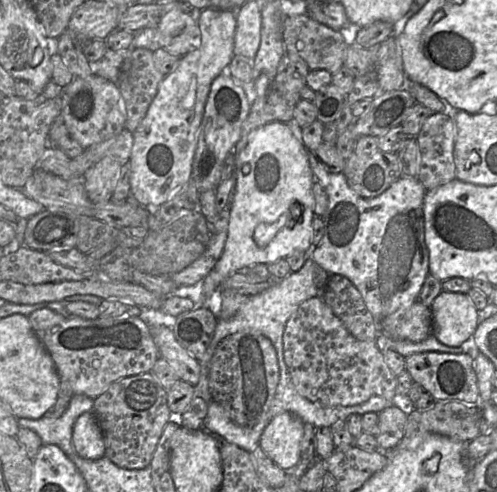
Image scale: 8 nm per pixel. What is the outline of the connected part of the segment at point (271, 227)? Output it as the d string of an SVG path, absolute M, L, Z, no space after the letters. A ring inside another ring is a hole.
M274 121L253 130L249 134L247 146L236 157L236 172L231 177L236 178L236 185L223 254L202 281L191 286L179 287L174 292L178 297L191 299L195 309L204 307L213 292L219 289L231 274L247 270L253 265L269 264L285 259L295 251L309 253L312 249L315 177L308 161L307 149L293 135L286 123ZM293 203L301 204L304 209L302 217L296 221L291 218L289 211Z

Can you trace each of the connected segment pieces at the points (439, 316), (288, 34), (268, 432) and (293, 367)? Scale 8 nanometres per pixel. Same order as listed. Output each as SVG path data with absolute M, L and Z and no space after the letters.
M442 291L431 305L432 334L444 345L459 347L473 337L479 324L478 310L466 293Z
M290 13L283 19L282 37L285 52L302 58L310 70L324 69L332 75L342 66L348 46L354 44L356 27L348 26L336 31L316 20L309 13Z
M283 412L269 422L260 437L260 448L286 472L292 471L300 462L304 426L299 417Z
M320 296L299 305L287 321L283 334L284 361L296 390L323 407L354 406L372 396L392 401L397 376L385 361L384 349L384 336L379 335L377 342L356 339Z

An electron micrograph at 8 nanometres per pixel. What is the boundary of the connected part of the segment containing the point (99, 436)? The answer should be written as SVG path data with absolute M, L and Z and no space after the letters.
M85 412L76 419L72 443L77 454L84 459L97 460L105 456L103 433L93 412Z

